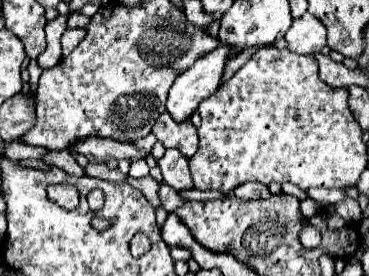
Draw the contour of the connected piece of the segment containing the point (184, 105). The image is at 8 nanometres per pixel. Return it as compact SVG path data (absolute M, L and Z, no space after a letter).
M220 45L176 77L166 103L166 111L174 117L176 123L188 121L198 105L206 97L216 93L216 89L220 87L224 65L228 63L228 53L230 49Z

